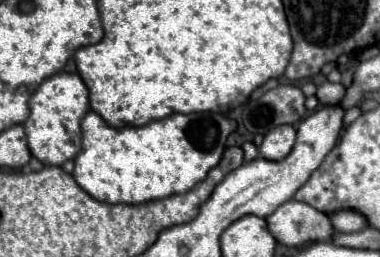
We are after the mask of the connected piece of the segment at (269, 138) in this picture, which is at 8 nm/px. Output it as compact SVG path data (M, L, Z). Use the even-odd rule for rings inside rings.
M279 125L279 127L271 129L265 135L263 145L259 147L259 153L265 159L279 161L293 149L293 145L295 145L295 129L293 129L293 125Z

